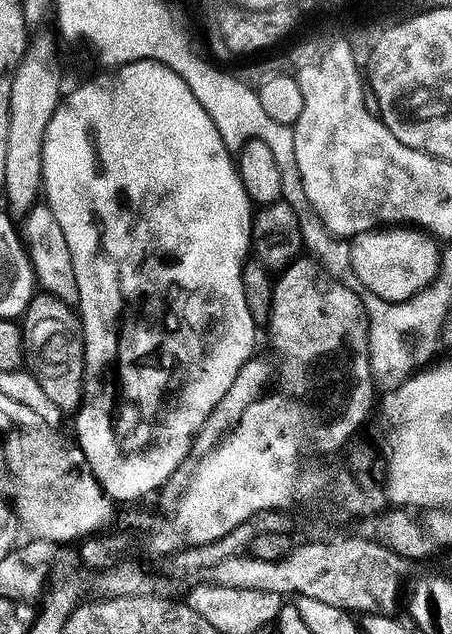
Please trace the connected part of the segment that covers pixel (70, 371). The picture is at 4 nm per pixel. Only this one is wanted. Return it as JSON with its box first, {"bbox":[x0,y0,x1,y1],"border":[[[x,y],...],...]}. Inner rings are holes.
{"bbox":[22,293,86,417],"border":[[[38,293],[32,298],[28,311],[22,316],[22,330],[24,333],[24,350],[30,360],[31,370],[35,378],[40,380],[42,389],[54,405],[63,411],[65,416],[72,417],[84,404],[84,374],[86,373],[86,341],[84,340],[84,321],[80,318],[79,310],[73,304],[62,301],[53,295]]]}

